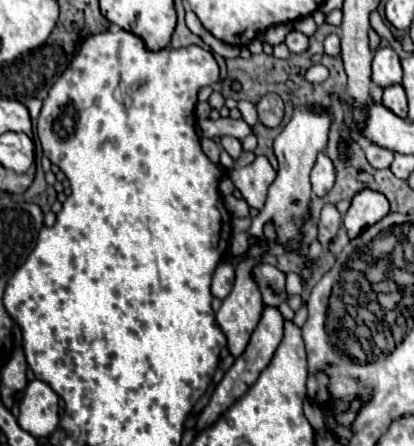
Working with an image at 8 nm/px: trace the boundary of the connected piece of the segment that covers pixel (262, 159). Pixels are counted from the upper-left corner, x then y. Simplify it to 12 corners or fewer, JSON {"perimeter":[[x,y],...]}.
{"perimeter":[[266,156],[234,166],[230,180],[252,208],[262,208],[276,170]]}

